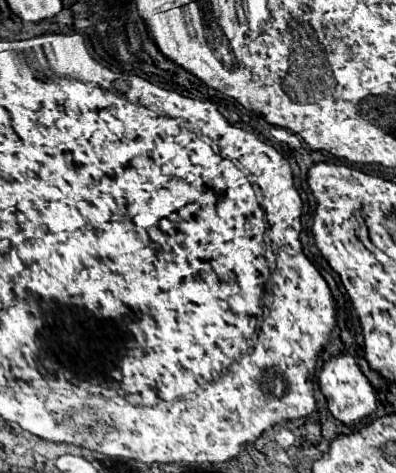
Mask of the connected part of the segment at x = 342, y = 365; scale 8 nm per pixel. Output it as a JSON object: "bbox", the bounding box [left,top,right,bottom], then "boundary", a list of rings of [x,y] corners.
{"bbox":[318,354,376,426],"boundary":[[[340,354],[334,356],[332,360],[328,360],[318,376],[320,380],[320,390],[328,400],[328,410],[334,416],[334,420],[338,420],[344,426],[354,426],[360,420],[364,420],[366,416],[376,412],[376,396],[374,390],[370,386],[370,382],[366,380],[366,376],[362,374],[362,370],[358,368],[356,360],[348,354]]]}

